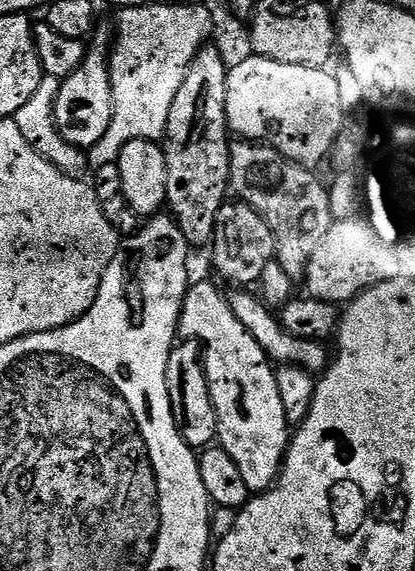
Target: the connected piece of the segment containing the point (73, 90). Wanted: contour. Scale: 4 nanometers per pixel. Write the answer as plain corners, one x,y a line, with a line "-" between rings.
95,31
92,41
86,49
86,57
82,65
72,73
67,80
58,86
58,97
54,103
54,121
60,134
68,142
78,148
97,149
100,138
108,130
113,114
113,92
110,81
110,56
112,36
108,31

